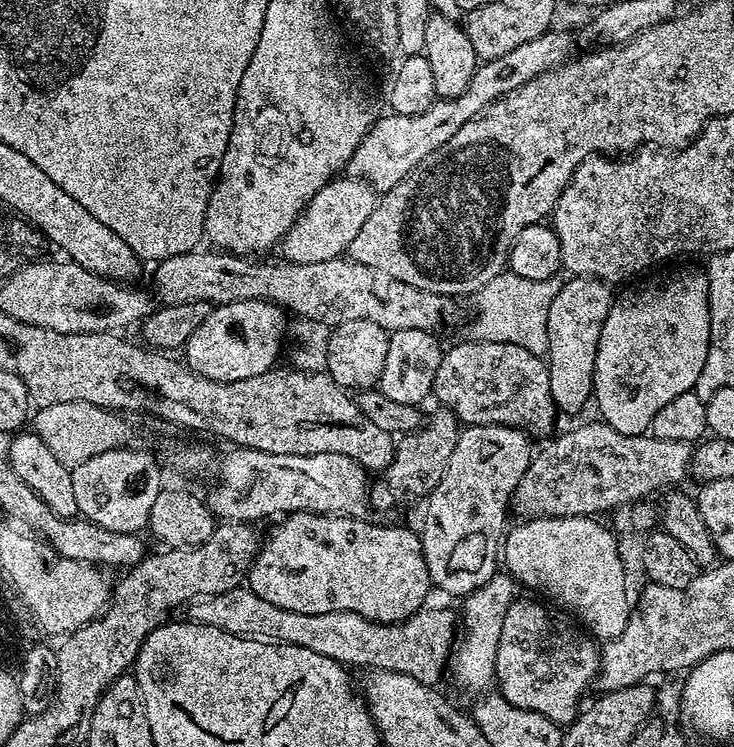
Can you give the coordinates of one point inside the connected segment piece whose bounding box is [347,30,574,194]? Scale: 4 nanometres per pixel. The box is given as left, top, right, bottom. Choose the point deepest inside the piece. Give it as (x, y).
(396, 146)

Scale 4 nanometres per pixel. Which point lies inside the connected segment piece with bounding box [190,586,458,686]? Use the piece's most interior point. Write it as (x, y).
(420, 646)

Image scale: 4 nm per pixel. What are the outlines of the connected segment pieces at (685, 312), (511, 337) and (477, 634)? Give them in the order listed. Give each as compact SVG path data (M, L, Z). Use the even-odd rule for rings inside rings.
M703 271L676 272L641 292L617 295L602 326L598 354L594 362L594 404L600 407L603 423L627 436L642 436L651 429L656 415L678 394L695 389L704 369L710 346L710 306L708 278Z
M510 270L500 272L485 288L475 293L476 321L472 324L471 335L476 340L510 342L526 346L531 352L547 353L548 350L548 307L558 294L561 281L518 278Z
M498 574L464 601L462 612L462 637L454 652L452 672L456 675L456 684L468 692L484 694L493 687L496 678L496 655L498 642L502 638L502 622L510 610L510 606L518 598L517 581L507 574Z

